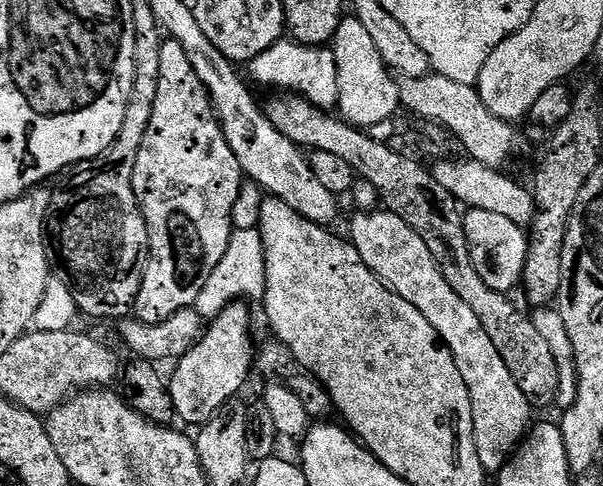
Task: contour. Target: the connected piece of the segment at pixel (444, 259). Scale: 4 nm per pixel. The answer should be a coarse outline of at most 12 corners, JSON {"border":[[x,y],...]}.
{"border":[[302,96],[263,107],[296,147],[343,157],[431,249],[515,385],[547,406],[562,364],[471,261],[465,216],[424,162]]}

